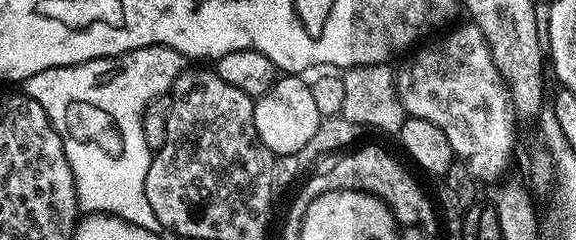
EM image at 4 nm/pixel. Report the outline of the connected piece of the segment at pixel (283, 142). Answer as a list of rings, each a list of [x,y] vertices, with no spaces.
[[[282,76],[254,103],[254,123],[258,138],[271,154],[295,156],[320,127],[323,116],[316,109],[310,82],[302,76]]]

